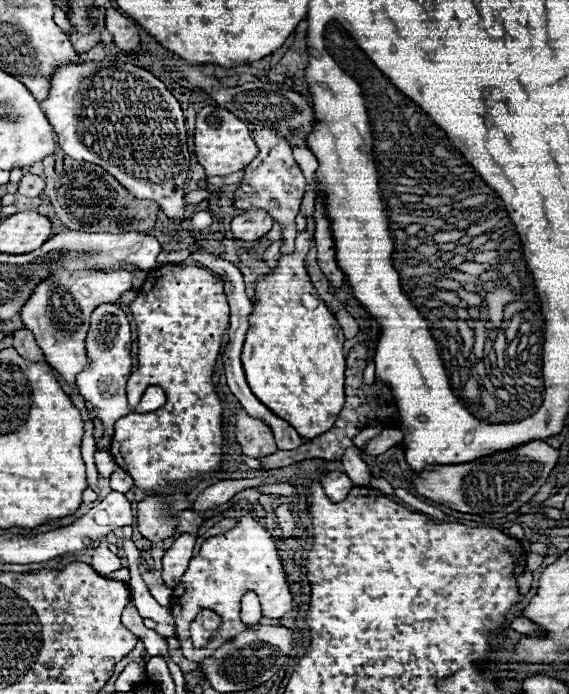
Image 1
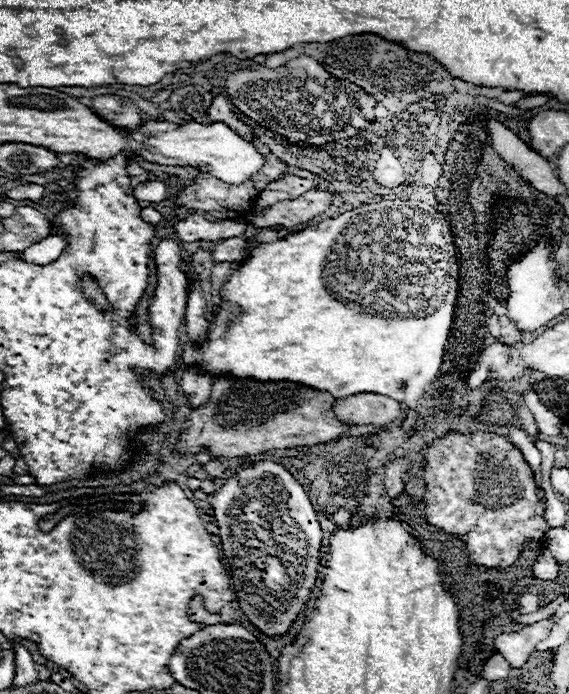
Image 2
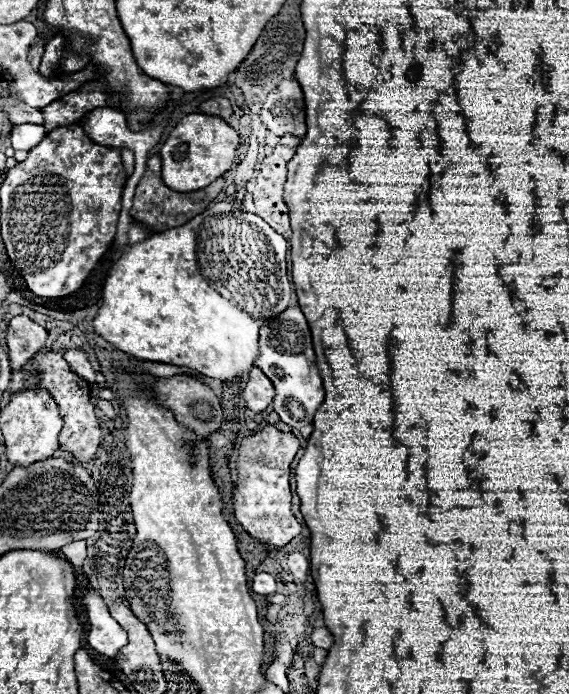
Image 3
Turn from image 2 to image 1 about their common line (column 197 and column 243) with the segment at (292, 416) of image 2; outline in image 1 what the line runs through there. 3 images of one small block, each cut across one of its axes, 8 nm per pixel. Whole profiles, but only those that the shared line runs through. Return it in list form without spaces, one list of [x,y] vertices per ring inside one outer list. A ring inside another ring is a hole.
[[[238,410],[236,416],[236,438],[242,454],[250,458],[264,458],[278,450],[272,430],[264,422],[248,416],[244,410]]]

